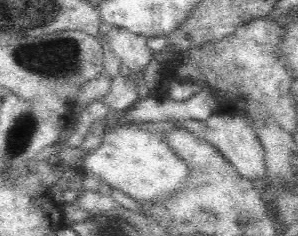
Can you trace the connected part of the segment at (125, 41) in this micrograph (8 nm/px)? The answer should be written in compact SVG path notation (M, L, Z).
M109 28L105 36L109 38L113 54L123 60L123 64L131 70L131 74L143 74L145 66L155 56L155 52L147 46L145 36L133 34L125 28Z

